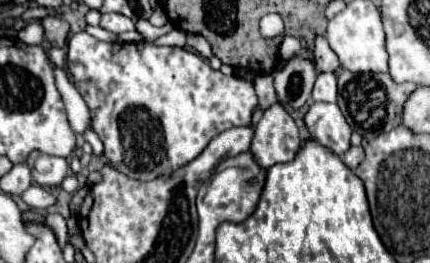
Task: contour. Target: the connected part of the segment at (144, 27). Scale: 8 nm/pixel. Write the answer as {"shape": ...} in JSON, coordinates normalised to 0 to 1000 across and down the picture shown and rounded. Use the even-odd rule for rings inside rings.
{"shape":[[[323,72],[323,80],[319,80],[319,118],[323,118],[342,156],[360,156],[365,141],[374,141],[374,133],[393,125],[398,110],[402,110],[402,95],[398,95],[398,87],[388,87],[384,103],[356,103],[342,72]]]}

